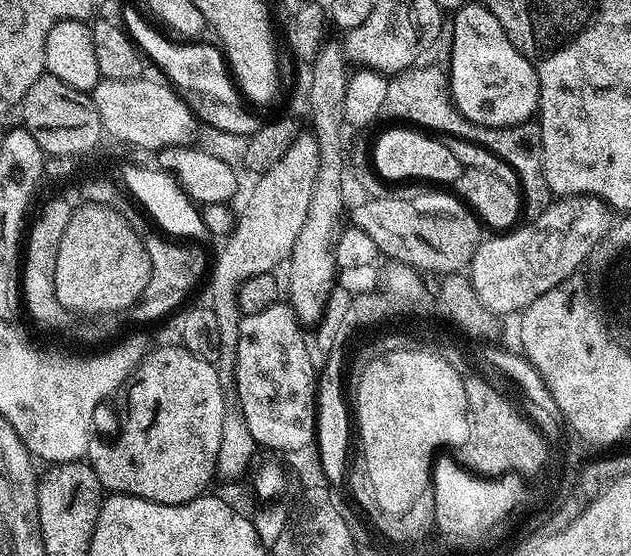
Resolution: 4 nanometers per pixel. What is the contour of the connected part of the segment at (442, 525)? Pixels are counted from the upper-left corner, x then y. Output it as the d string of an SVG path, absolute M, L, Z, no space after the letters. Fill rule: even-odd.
M437 458L432 465L437 532L460 531L460 535L472 535L472 531L484 531L492 519L500 519L500 515L504 515L504 511L516 503L516 495L520 495L520 483L517 483L519 475L501 475L504 483L482 483L482 475L473 475L455 458L443 458Z

